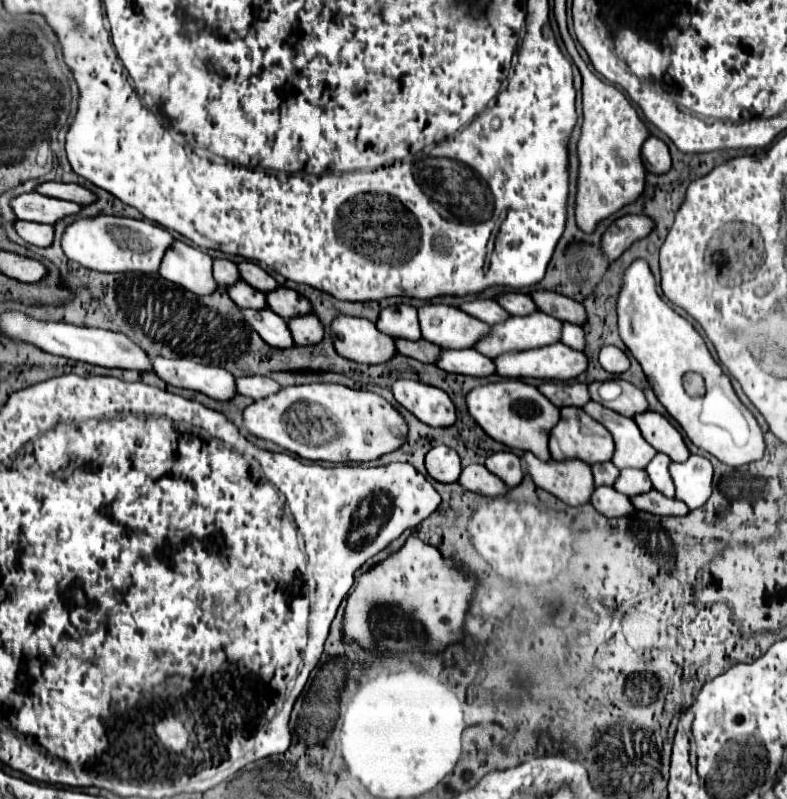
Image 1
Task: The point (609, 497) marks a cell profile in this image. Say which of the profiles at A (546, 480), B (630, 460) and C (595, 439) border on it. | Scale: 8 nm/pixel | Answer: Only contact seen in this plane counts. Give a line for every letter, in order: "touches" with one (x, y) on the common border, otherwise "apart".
A: touches (591, 494)
B: apart
C: apart

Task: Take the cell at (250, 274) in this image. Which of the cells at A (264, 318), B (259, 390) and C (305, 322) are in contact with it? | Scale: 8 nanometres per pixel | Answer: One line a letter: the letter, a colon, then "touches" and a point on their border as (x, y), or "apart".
A: apart
B: apart
C: apart

